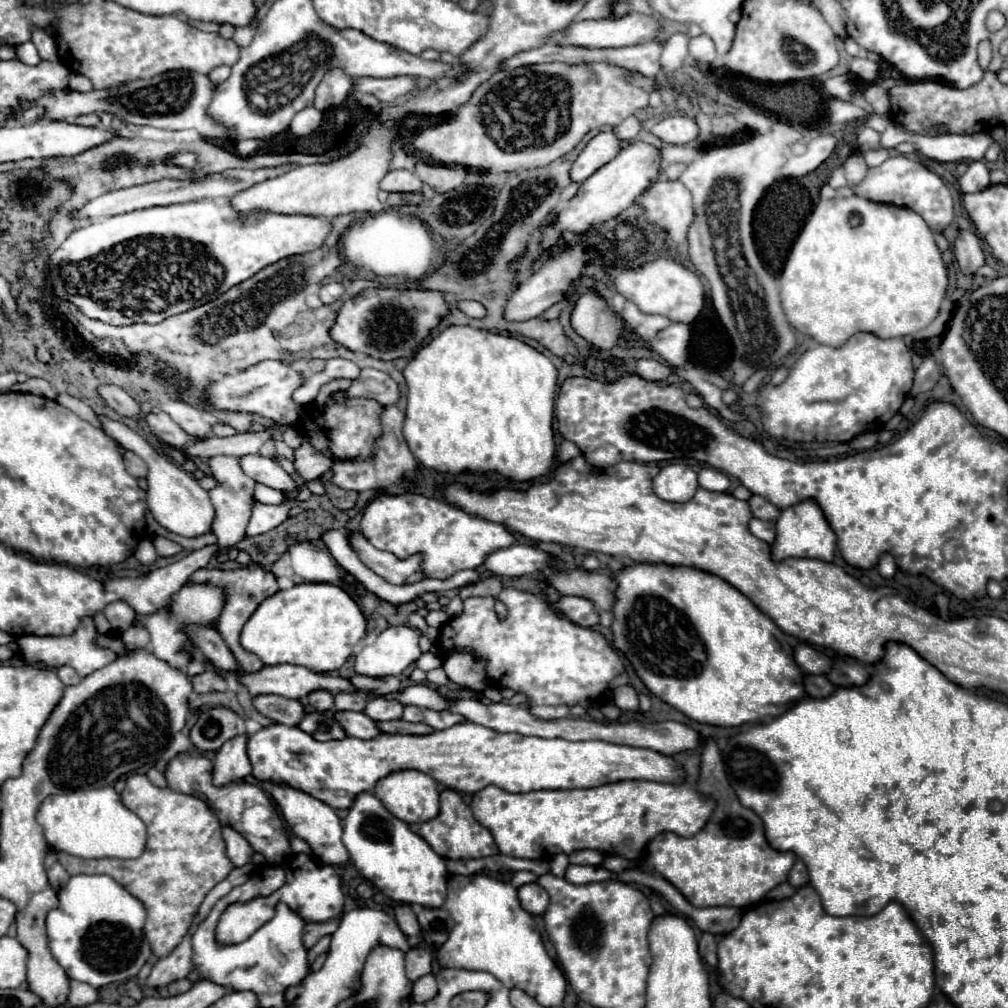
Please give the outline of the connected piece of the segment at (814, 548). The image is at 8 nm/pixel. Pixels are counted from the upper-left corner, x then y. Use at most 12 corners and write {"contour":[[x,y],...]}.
{"contour":[[814,501],[776,521],[772,561],[834,561],[836,535]]}

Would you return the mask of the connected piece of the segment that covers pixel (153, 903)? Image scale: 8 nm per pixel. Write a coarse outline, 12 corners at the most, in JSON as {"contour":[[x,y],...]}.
{"contour":[[126,779],[124,805],[148,827],[142,857],[80,859],[148,911],[156,957],[186,935],[206,893],[234,869],[200,797]]}

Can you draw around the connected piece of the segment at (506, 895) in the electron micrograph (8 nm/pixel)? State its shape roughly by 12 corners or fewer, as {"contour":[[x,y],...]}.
{"contour":[[448,879],[456,925],[442,967],[488,971],[542,1007],[562,1005],[548,957],[510,883]]}

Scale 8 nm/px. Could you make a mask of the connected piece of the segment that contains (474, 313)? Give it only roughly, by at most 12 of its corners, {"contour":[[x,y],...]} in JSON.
{"contour":[[462,301],[460,309],[470,317],[484,317],[486,309],[476,301]]}

